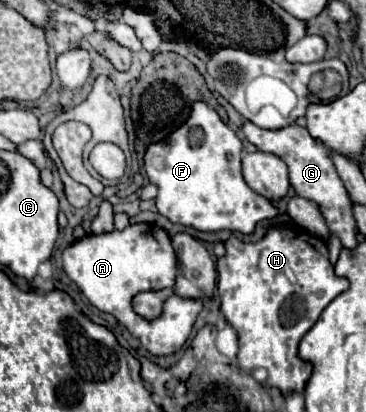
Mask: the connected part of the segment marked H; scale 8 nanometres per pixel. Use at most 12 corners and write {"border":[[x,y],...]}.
{"border":[[302,231],[218,259],[238,365],[302,391],[298,343],[348,279]]}

